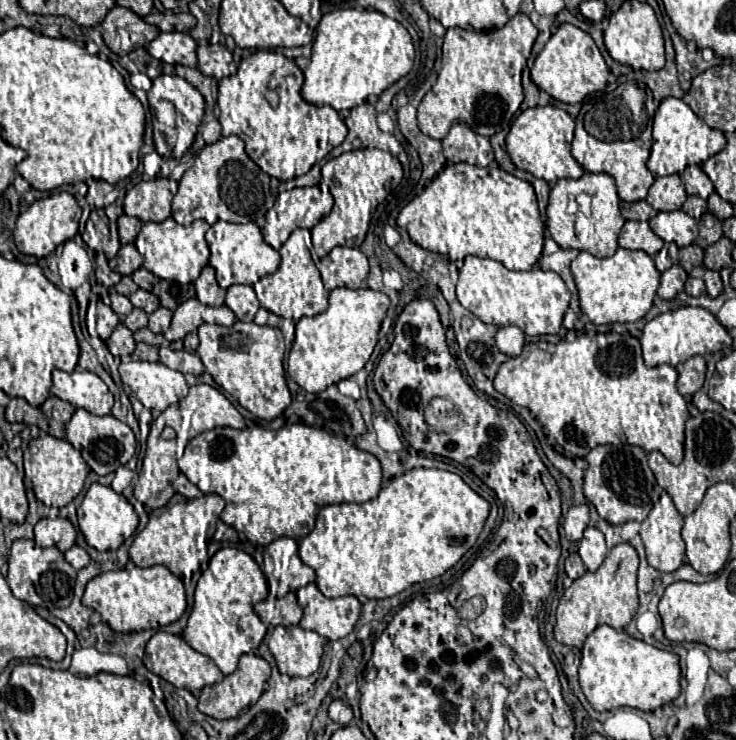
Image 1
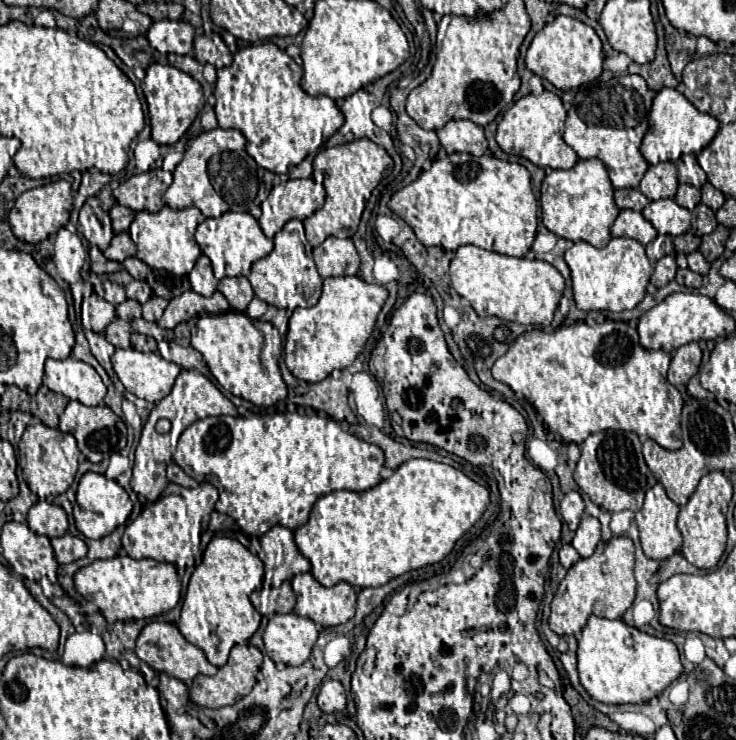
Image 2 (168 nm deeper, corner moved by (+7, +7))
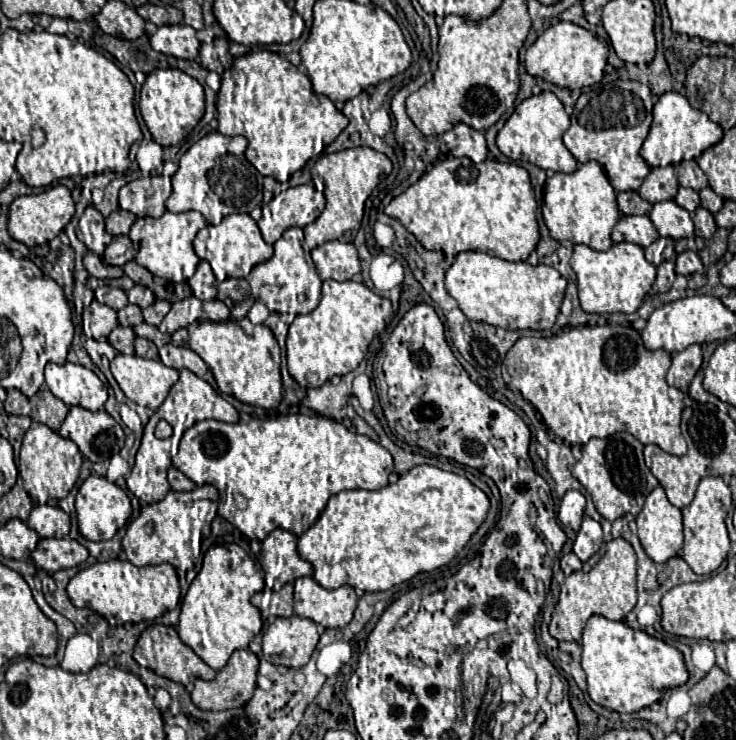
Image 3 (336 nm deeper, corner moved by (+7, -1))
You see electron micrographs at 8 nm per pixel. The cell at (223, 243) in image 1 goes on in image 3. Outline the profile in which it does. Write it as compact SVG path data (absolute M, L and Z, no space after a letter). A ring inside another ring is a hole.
M234 213L234 215L224 217L224 221L220 225L206 225L204 229L198 231L198 235L194 239L194 249L200 259L210 263L218 281L224 281L228 277L246 279L250 269L258 263L268 261L274 251L272 245L268 245L262 239L256 221L248 213Z

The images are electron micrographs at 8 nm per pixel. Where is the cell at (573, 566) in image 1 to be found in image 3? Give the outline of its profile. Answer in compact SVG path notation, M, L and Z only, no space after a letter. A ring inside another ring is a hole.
M566 553L566 555L562 555L560 565L562 565L562 571L564 571L566 575L570 575L570 573L582 569L582 561L580 561L574 553Z

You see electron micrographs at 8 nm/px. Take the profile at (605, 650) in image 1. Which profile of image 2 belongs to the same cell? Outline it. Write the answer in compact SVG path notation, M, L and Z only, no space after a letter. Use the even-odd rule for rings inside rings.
M592 615L578 639L578 677L586 693L600 703L646 703L660 695L682 673L672 641L628 627L622 619Z

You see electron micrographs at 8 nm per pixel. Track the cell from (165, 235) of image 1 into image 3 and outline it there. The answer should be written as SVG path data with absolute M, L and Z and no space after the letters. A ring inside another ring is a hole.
M166 211L158 219L152 219L152 217L136 219L128 233L136 249L136 263L146 267L156 277L162 277L174 283L188 281L194 275L196 265L200 263L198 255L194 253L192 241L202 227L206 227L206 221L198 211L186 211L186 213Z

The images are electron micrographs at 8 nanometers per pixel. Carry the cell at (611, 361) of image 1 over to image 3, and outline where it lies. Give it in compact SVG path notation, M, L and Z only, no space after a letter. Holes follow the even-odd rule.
M624 321L572 327L552 337L520 337L502 363L502 377L510 389L520 391L540 411L544 423L568 445L586 445L594 437L610 437L626 431L644 445L654 443L670 455L684 455L686 441L680 433L684 393L666 383L668 367L670 355L664 349L646 349L640 333Z

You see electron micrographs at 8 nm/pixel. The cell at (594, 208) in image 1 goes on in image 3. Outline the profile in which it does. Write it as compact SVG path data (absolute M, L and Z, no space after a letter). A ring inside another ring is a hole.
M588 161L578 165L578 169L574 173L552 173L546 179L546 189L544 189L544 203L542 203L542 215L544 215L544 223L550 229L550 235L556 241L572 241L576 243L584 243L596 251L608 251L612 247L612 239L610 239L610 231L612 227L618 223L620 219L620 209L616 205L616 193L604 173L604 169L600 167L598 161Z

